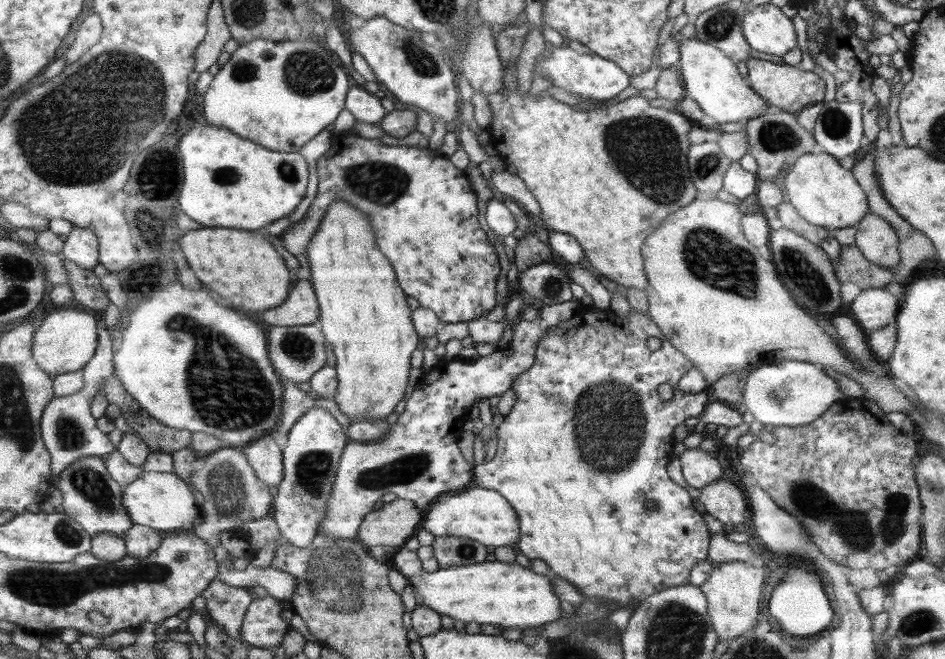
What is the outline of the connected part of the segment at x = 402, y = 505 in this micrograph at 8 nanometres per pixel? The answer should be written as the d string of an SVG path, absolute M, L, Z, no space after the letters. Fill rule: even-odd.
M397 498L363 518L357 540L367 549L371 546L400 548L416 535L423 517L424 514L412 501Z

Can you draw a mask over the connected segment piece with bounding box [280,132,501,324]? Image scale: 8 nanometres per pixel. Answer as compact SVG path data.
M339 133L333 134L332 142L329 150L322 155L318 162L316 163L316 170L318 173L318 194L312 202L306 216L297 222L296 224L287 224L284 234L280 236L281 240L284 240L284 246L290 250L290 254L298 256L300 254L305 254L312 236L316 234L322 218L326 216L328 208L332 202L346 202L350 206L354 206L356 210L360 213L364 213L364 216L368 218L368 222L371 224L372 232L374 232L374 244L378 245L378 248L381 250L382 254L388 258L390 266L396 274L400 288L407 294L407 296L412 296L416 298L420 303L420 306L433 310L434 314L441 320L442 324L444 323L458 323L466 322L472 320L472 318L484 318L487 313L497 305L496 302L496 281L501 272L501 266L499 264L499 257L495 248L490 245L488 238L482 228L480 228L478 216L478 208L476 204L476 194L472 192L470 188L471 184L467 179L467 176L464 172L455 167L455 164L452 164L452 161L449 158L443 157L439 152L435 152L430 148L414 148L412 146L389 146L385 145L380 141L380 139L368 139L364 138L357 133Z

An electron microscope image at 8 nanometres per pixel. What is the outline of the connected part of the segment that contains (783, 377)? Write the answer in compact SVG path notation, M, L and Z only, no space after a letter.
M783 360L751 368L749 375L744 380L742 392L743 403L746 404L747 410L767 428L810 424L822 416L831 407L831 404L840 399L850 398L847 394L840 392L837 380L826 375L822 367L798 360Z

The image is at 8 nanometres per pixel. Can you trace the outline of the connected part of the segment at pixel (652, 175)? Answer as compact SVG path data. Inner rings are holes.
M503 85L503 88L498 92L486 96L489 102L490 117L494 118L487 127L491 134L490 144L496 147L499 158L504 160L506 166L525 182L527 190L536 198L540 208L541 226L573 236L580 243L585 259L594 266L598 276L605 276L612 282L622 284L626 288L639 288L646 291L648 281L646 280L645 266L641 254L641 248L644 246L645 240L656 228L660 228L660 224L666 220L666 216L670 216L672 212L676 212L676 210L698 198L699 192L694 188L695 184L692 182L687 161L689 146L691 145L688 138L688 133L692 128L690 119L684 118L680 112L666 110L666 106L651 106L649 101L640 95L625 98L624 101L608 107L585 111L584 109L574 109L574 107L548 96L544 99L536 99L536 88L526 94L520 94L516 89L508 93L508 97L504 95L504 92L506 92L506 89Z

